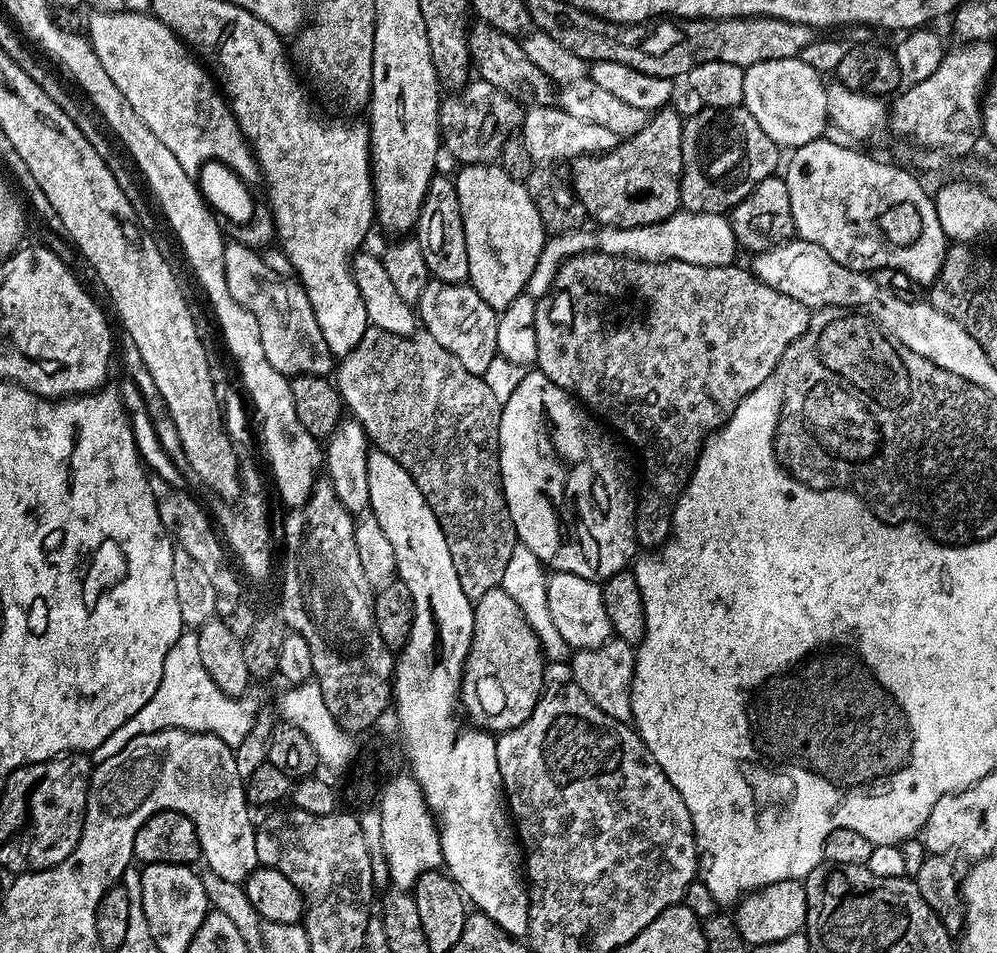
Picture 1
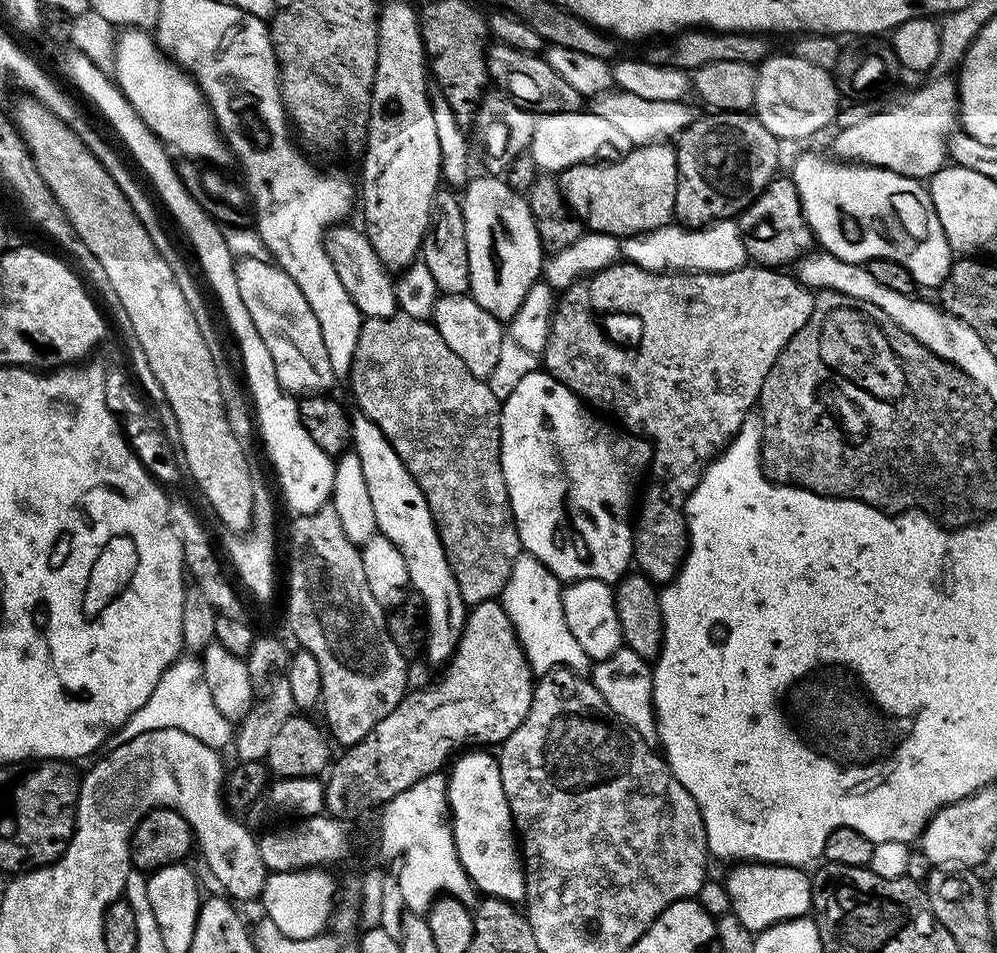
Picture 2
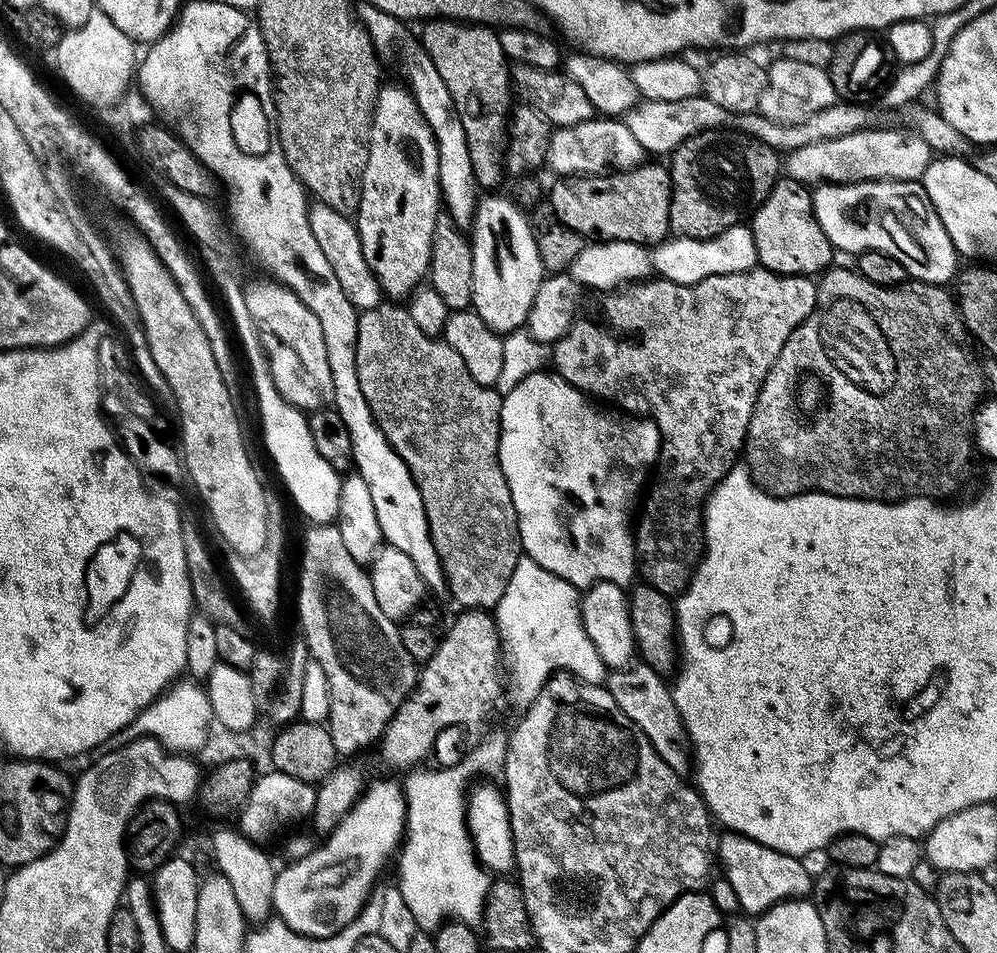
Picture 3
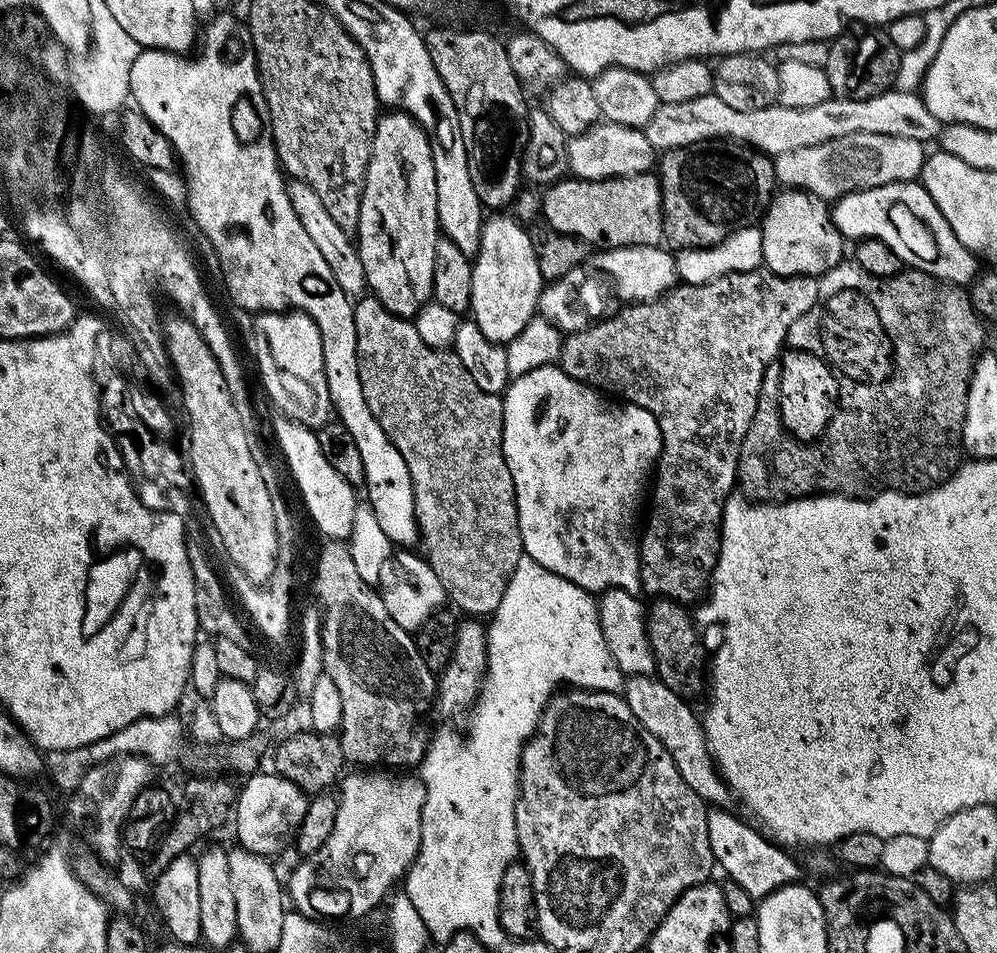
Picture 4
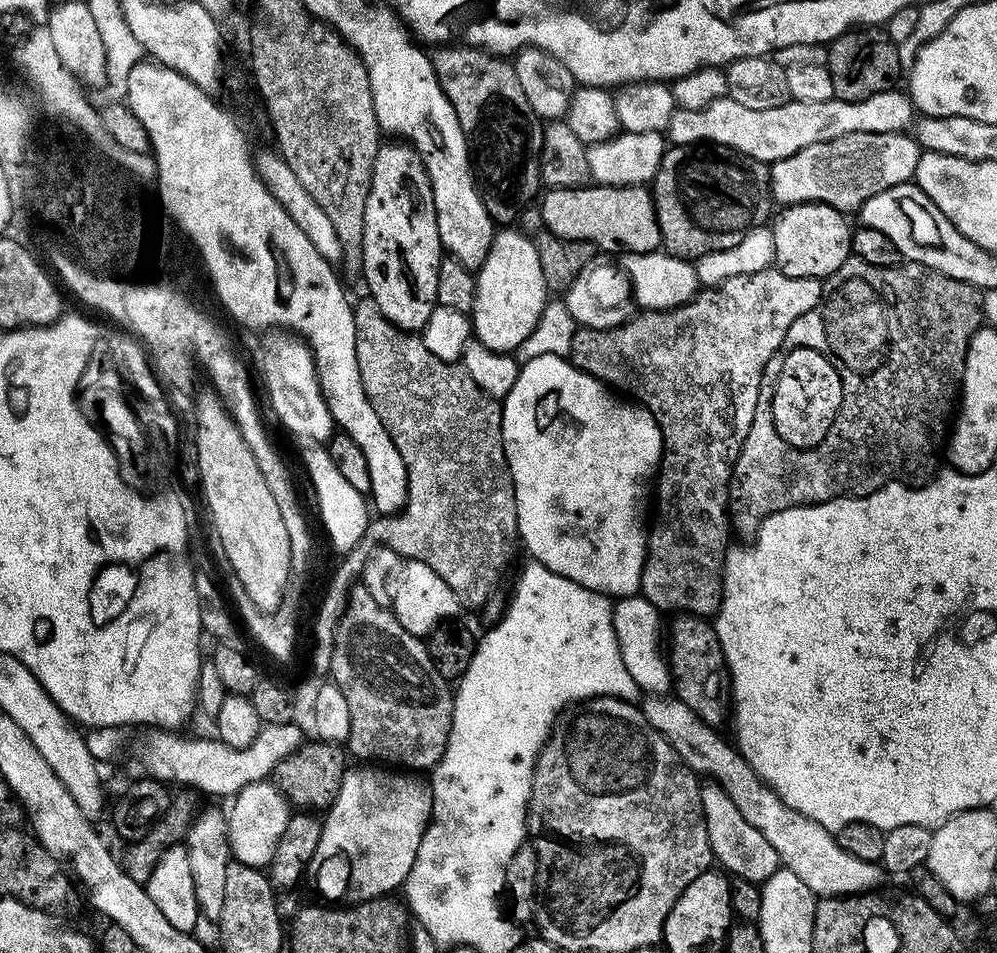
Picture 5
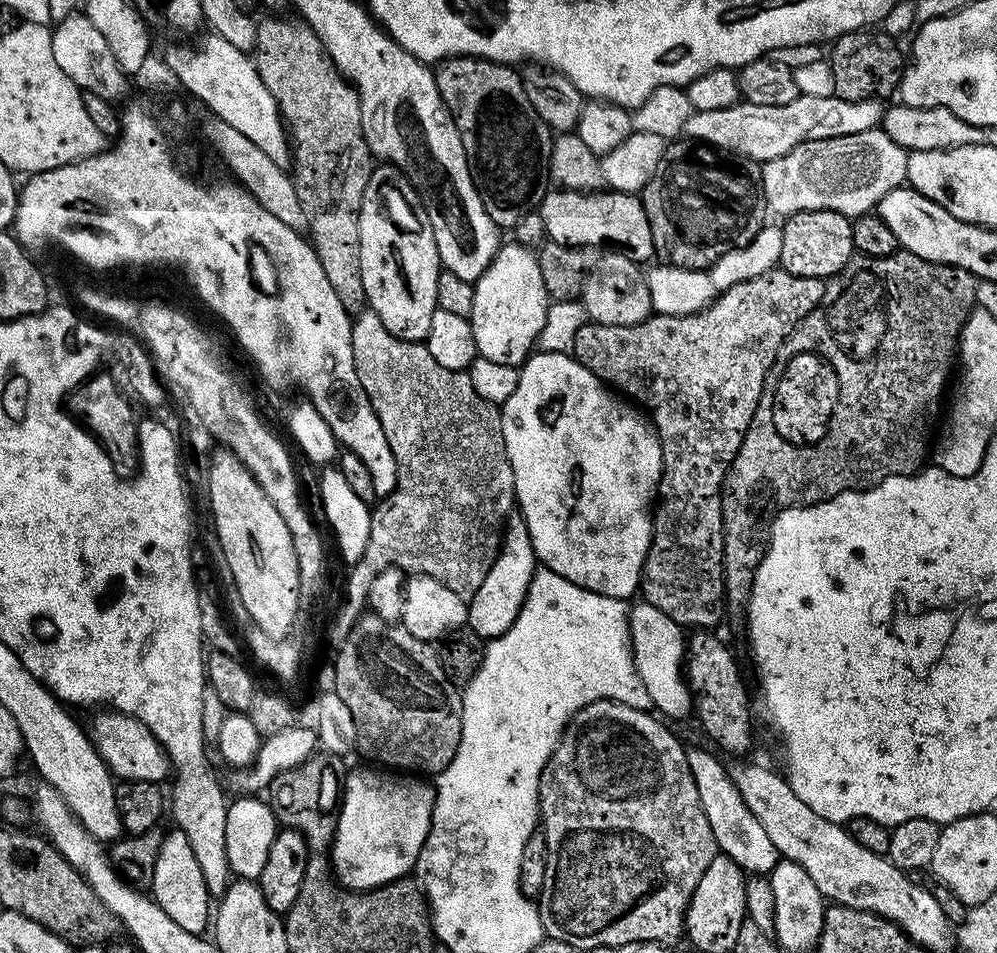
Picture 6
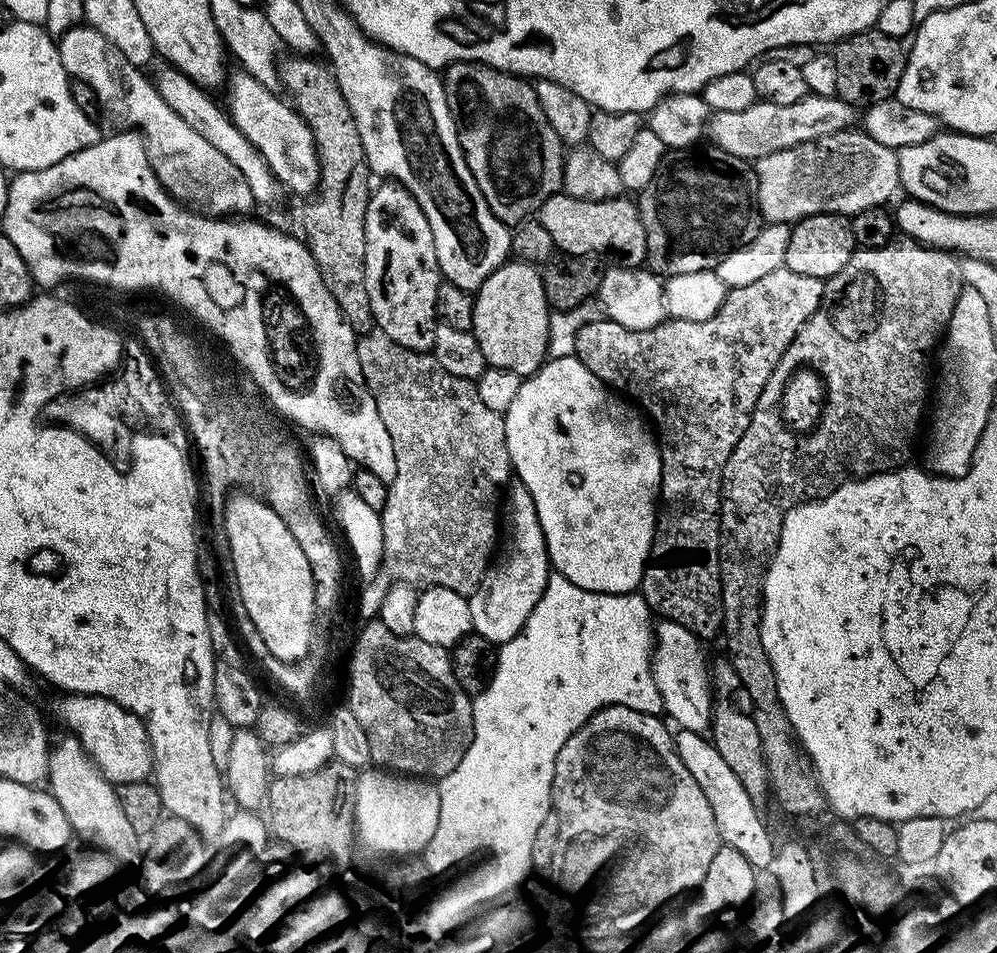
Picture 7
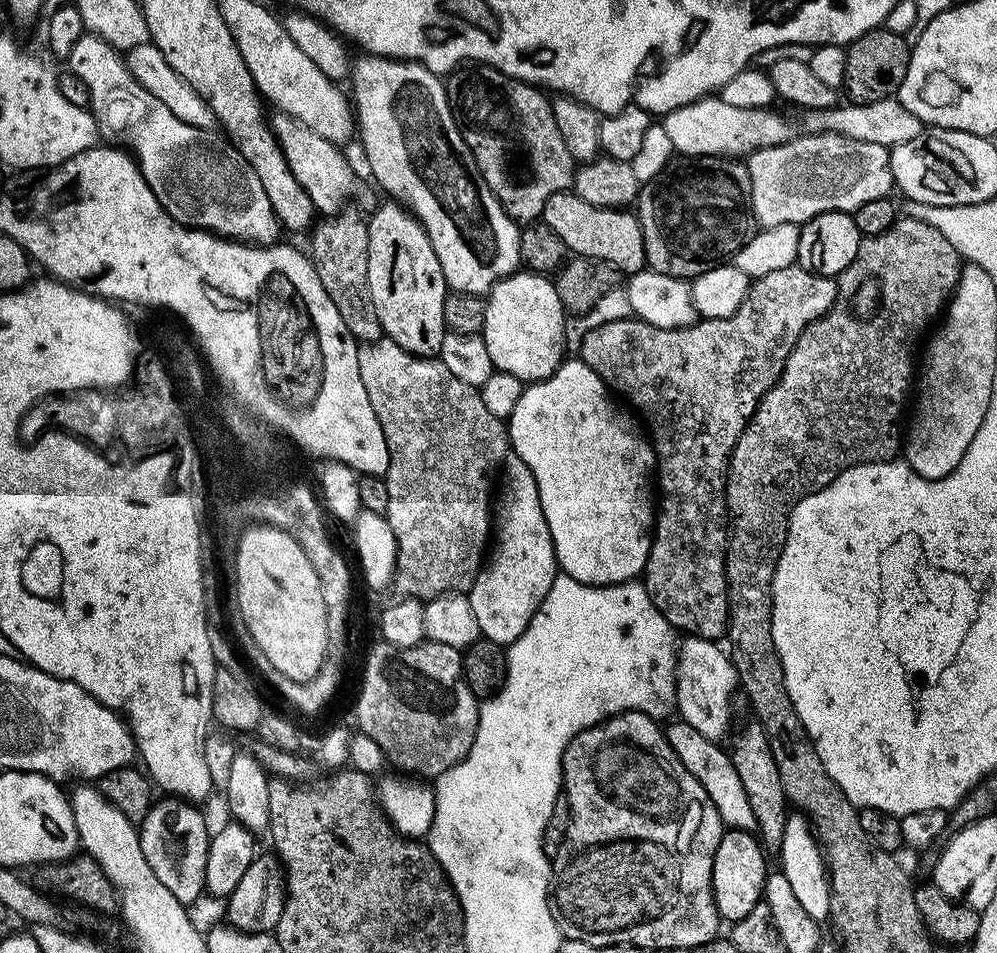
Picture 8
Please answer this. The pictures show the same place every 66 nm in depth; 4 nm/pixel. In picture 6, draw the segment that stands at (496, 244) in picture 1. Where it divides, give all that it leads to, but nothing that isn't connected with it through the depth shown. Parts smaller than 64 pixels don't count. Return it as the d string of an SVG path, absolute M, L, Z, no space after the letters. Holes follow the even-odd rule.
M515 242L501 243L495 258L490 266L482 273L480 279L475 281L474 310L471 314L472 329L476 351L483 359L503 364L523 365L524 361L532 355L537 347L540 331L546 322L550 297L546 286L542 282L542 270L537 253L530 248L524 248Z

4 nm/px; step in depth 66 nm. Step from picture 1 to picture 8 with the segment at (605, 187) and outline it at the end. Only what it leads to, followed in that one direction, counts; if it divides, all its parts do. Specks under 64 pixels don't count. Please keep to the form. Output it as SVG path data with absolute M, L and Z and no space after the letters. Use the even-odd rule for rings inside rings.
M555 192L546 202L542 222L562 238L569 253L588 256L591 260L605 260L617 273L633 274L646 268L646 246L643 242L642 226L638 217L628 210L599 208L582 202L576 193Z

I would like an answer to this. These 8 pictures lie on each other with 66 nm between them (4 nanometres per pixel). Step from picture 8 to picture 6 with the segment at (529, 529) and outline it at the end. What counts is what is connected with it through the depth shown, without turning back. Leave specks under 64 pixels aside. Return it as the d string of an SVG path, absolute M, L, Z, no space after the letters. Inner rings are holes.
M519 514L509 515L502 529L500 553L490 566L482 586L478 586L471 600L467 601L467 627L474 629L482 638L495 638L506 630L510 630L514 618L518 616L520 607L524 604L537 567L534 546L530 542L530 530L526 526L524 517Z

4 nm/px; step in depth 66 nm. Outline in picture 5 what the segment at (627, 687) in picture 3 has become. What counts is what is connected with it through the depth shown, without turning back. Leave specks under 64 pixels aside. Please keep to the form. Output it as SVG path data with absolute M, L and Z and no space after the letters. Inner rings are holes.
M652 694L645 700L648 701L642 704L644 717L648 719L654 730L658 730L660 737L676 751L680 761L693 772L701 777L708 776L704 778L711 778L720 785L722 790L726 790L726 794L730 796L730 802L734 802L734 806L738 806L742 818L746 818L746 822L750 822L750 826L754 826L754 830L758 830L764 835L766 842L770 842L770 846L774 846L774 850L778 850L781 865L790 869L794 874L798 874L798 878L802 878L802 882L806 882L806 886L810 886L810 890L817 898L856 896L881 887L879 884L886 879L886 873L879 863L871 864L862 858L854 858L854 854L842 850L835 835L827 828L818 826L818 822L790 810L790 806L786 806L778 799L776 791L758 778L758 774L745 762L735 747L729 741L727 744L716 733L719 731L713 725L702 722L702 718L698 718L698 714L694 714L694 710L690 710L690 706L686 706L682 701L668 694Z

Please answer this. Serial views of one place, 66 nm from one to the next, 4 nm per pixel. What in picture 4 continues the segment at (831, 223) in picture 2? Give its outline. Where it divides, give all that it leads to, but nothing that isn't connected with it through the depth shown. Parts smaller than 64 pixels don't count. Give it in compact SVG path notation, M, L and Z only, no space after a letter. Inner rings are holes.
M919 182L851 192L835 201L831 209L832 220L845 239L878 238L890 246L903 265L915 271L961 286L971 285L979 273L978 258L958 241L946 218L942 218L942 210Z

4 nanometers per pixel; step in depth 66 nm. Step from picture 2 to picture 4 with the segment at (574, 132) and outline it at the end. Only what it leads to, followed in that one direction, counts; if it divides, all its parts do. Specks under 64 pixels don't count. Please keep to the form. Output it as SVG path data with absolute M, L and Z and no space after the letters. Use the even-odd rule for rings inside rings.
M601 122L580 136L568 140L568 166L573 177L582 180L613 180L616 176L629 176L653 171L658 160L658 149L650 144L650 138L639 128L627 128L621 124Z

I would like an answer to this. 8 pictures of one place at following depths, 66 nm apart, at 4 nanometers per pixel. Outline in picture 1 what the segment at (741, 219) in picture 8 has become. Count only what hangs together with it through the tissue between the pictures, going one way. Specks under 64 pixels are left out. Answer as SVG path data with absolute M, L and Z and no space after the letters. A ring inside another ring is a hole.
M739 108L699 109L684 120L680 203L686 212L731 213L767 176L781 167L782 149L758 126L754 115Z

